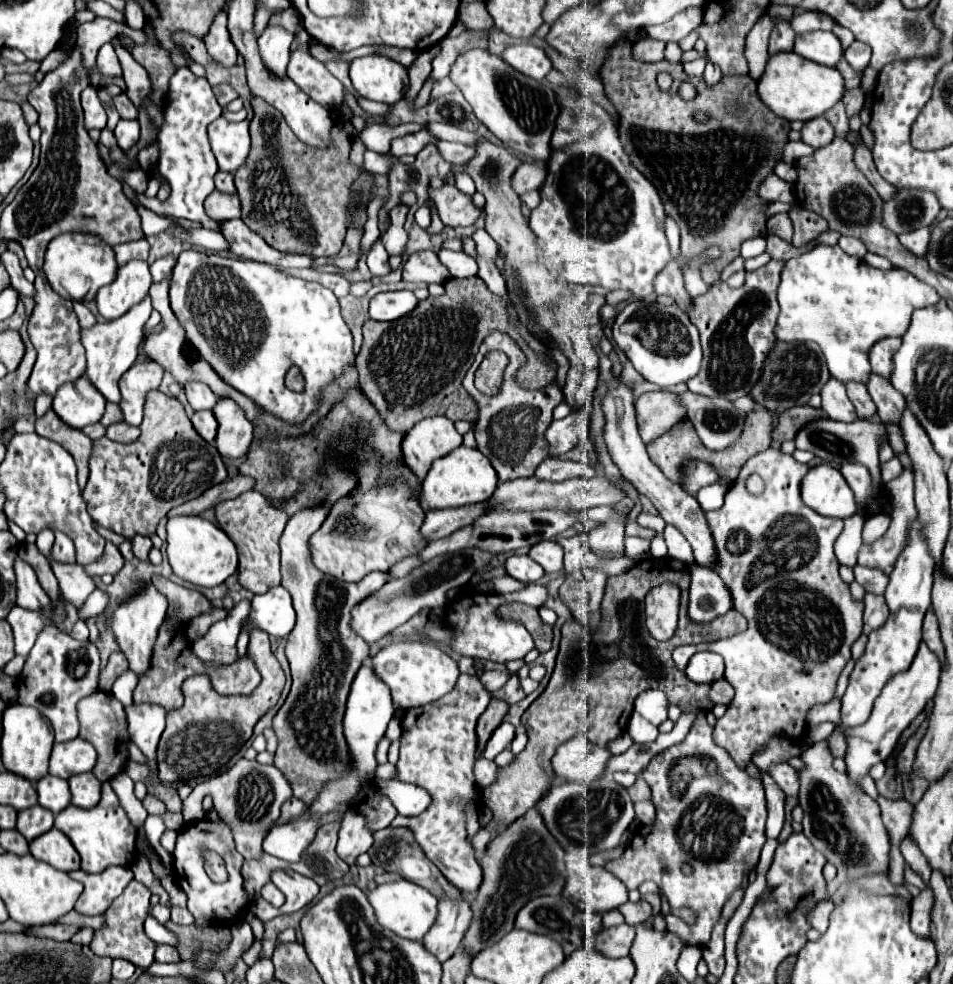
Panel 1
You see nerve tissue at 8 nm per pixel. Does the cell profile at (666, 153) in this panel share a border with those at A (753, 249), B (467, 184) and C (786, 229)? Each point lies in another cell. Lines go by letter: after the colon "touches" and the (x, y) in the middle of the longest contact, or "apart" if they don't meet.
A: touches (747, 239)
B: apart
C: touches (765, 225)

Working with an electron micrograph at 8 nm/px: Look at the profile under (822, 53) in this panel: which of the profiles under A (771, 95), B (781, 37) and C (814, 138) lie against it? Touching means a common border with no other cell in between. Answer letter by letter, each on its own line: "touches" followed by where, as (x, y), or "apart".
A: touches (812, 60)
B: touches (793, 42)
C: apart

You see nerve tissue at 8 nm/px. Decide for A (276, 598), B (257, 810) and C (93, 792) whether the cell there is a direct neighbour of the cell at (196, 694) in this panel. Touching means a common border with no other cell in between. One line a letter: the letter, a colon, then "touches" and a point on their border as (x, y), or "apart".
A: touches (261, 629)
B: touches (212, 774)
C: apart

